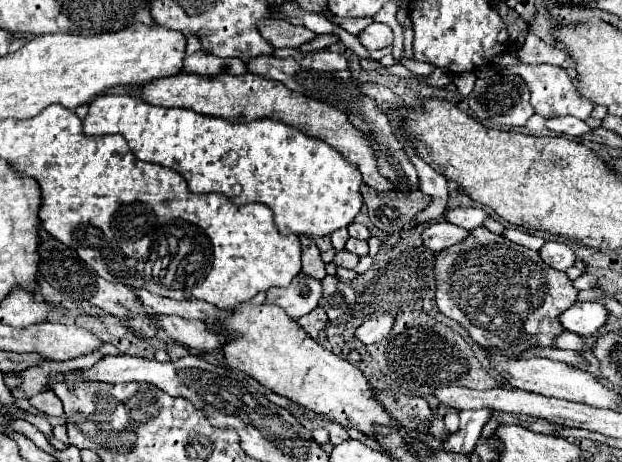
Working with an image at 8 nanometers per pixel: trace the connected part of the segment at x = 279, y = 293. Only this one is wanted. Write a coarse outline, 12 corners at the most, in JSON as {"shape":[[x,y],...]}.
{"shape":[[298,273],[288,287],[266,291],[266,303],[294,321],[318,307],[320,281]]}

